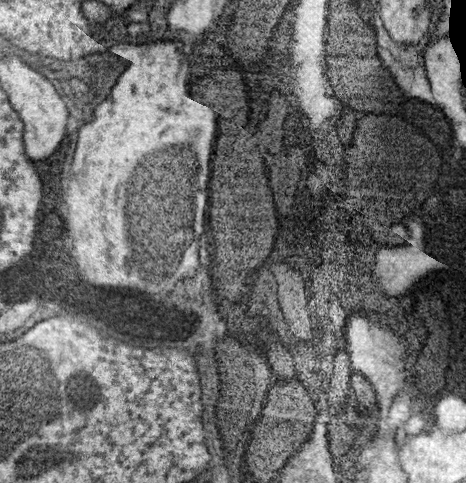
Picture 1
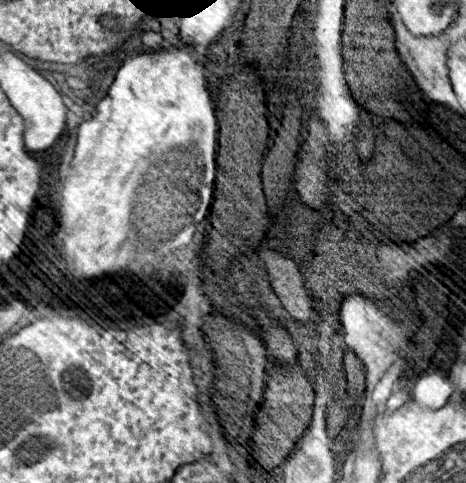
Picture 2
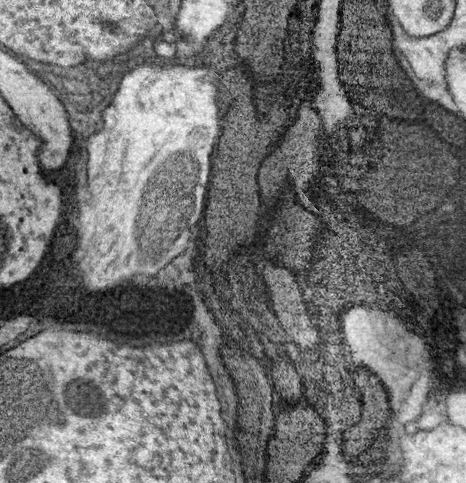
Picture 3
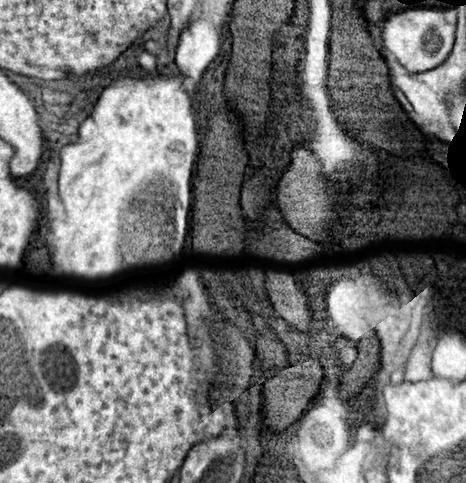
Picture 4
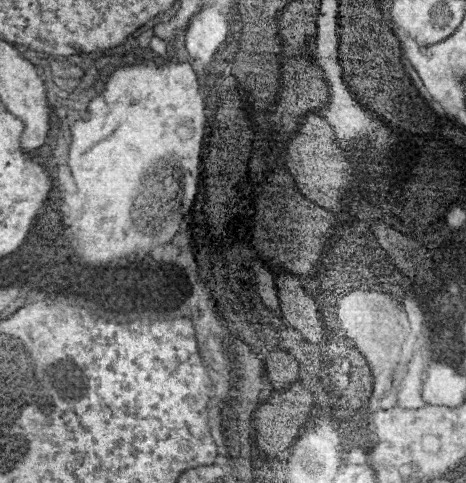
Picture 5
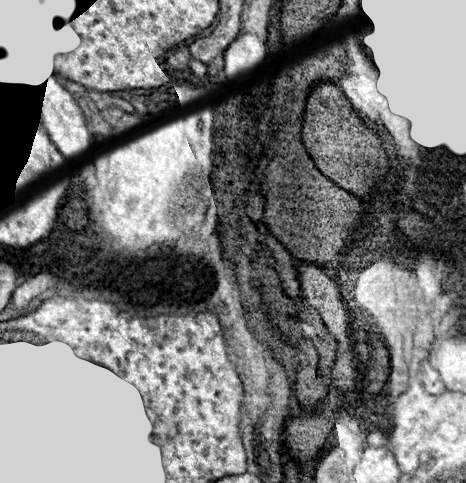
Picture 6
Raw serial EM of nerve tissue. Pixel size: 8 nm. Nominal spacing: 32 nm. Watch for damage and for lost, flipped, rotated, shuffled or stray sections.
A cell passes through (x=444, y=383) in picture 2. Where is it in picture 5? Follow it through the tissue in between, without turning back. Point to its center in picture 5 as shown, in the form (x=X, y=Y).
(x=444, y=386)

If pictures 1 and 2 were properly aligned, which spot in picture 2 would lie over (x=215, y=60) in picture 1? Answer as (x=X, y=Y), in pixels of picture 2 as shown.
(x=231, y=59)

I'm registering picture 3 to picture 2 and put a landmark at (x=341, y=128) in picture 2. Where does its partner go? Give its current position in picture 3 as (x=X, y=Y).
(x=332, y=118)

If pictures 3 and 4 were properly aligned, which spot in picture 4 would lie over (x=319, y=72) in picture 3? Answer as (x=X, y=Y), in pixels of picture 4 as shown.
(x=307, y=111)

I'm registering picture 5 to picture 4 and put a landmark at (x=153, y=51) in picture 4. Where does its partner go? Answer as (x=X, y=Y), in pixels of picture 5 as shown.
(x=163, y=34)

